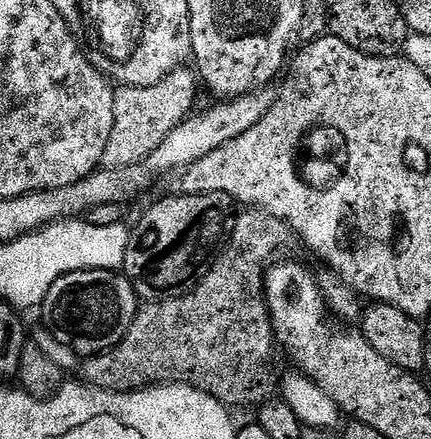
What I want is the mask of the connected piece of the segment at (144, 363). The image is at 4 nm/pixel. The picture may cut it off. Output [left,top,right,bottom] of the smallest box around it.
[84,209,291,409]

